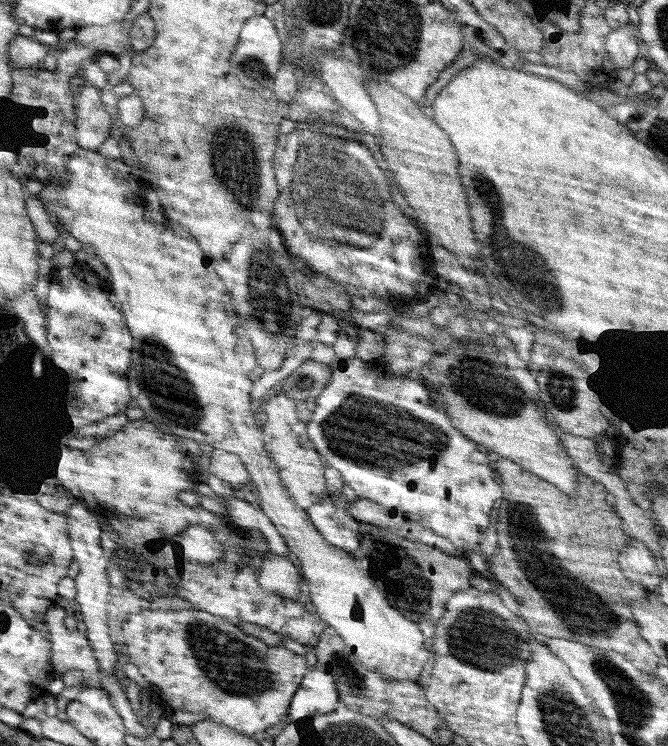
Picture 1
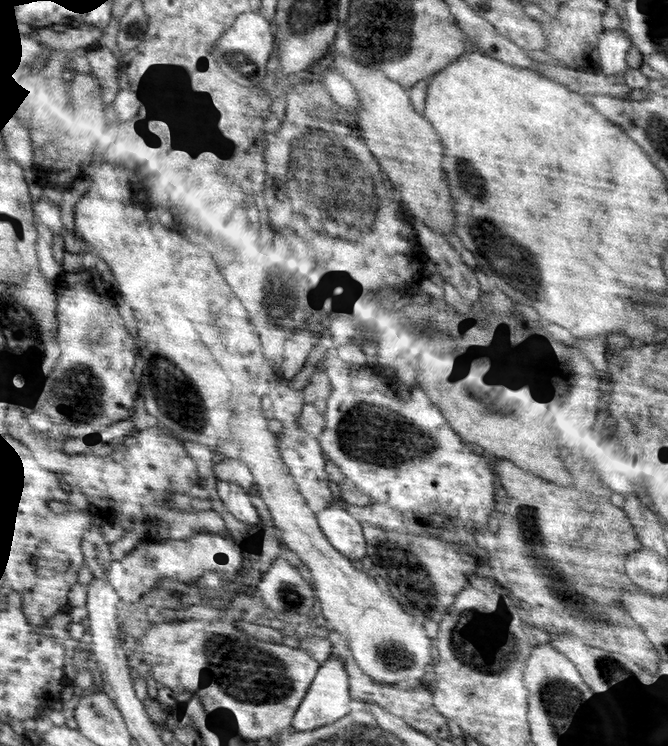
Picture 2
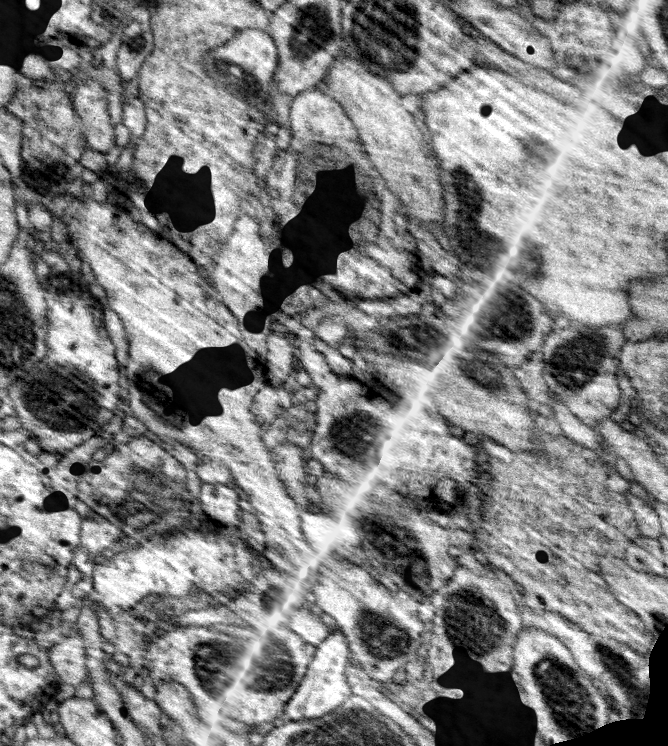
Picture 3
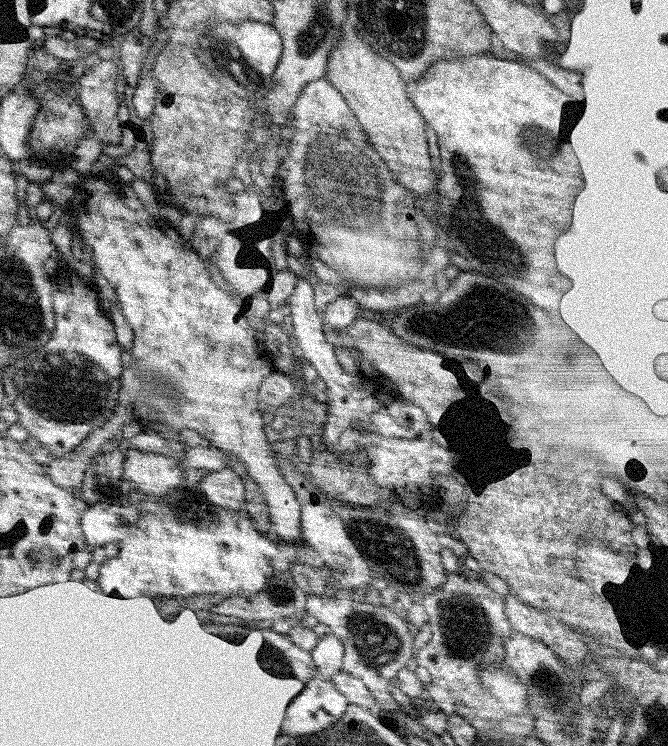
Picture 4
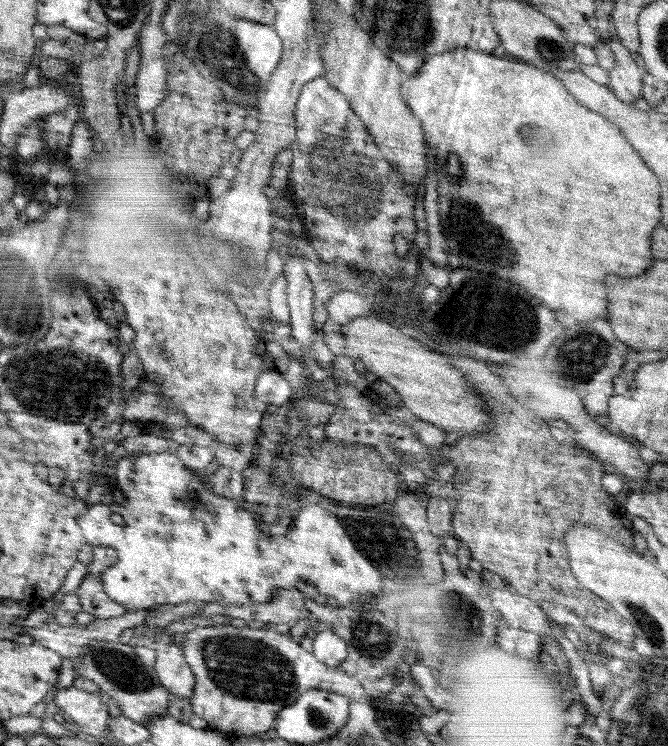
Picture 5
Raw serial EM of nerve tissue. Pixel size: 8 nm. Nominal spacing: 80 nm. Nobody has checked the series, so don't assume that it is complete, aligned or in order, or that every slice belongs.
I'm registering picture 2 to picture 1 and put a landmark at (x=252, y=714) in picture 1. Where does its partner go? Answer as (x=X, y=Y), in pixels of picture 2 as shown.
(x=261, y=719)

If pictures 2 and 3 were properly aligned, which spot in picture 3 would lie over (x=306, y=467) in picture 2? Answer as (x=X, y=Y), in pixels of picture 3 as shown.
(x=292, y=471)

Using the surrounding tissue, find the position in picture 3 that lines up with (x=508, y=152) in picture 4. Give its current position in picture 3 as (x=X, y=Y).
(x=503, y=161)

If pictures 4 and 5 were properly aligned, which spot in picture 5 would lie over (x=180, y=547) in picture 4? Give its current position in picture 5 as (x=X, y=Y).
(x=180, y=547)

